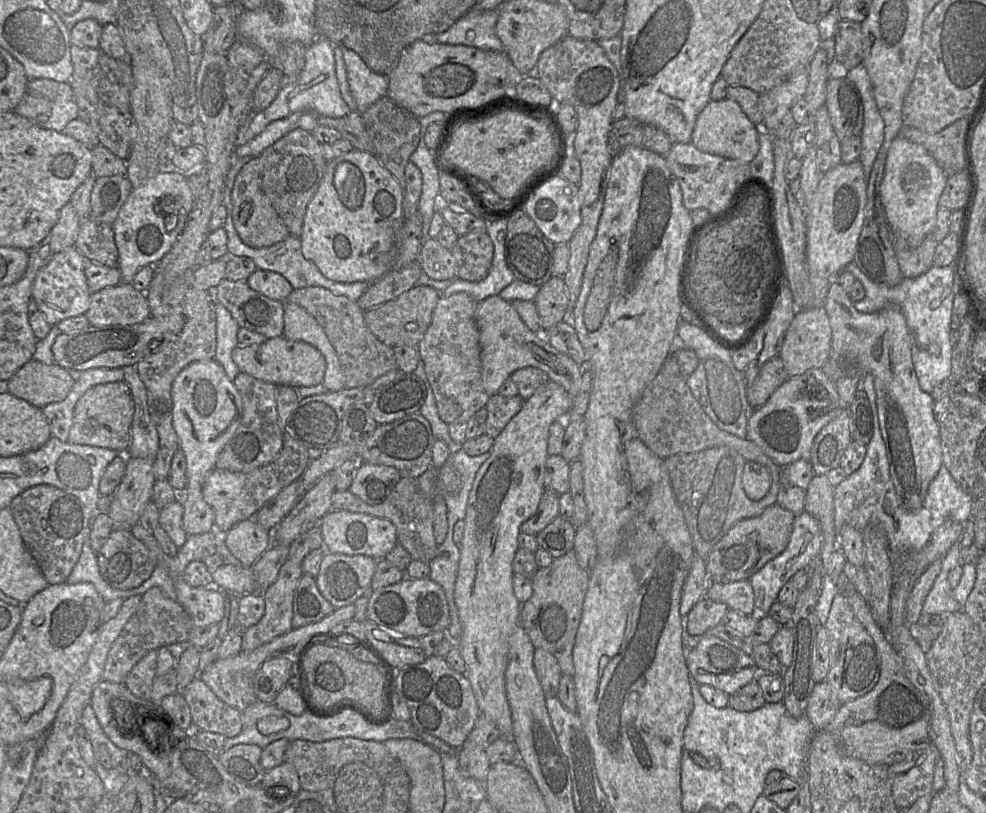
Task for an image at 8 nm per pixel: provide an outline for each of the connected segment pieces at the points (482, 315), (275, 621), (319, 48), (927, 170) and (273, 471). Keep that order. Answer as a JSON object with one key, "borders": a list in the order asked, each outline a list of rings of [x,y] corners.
{"borders":[[[[499,295],[478,302],[475,321],[479,330],[482,380],[489,396],[499,392],[511,374],[524,367],[535,367],[547,374],[549,380],[561,385],[572,397],[580,387],[582,367],[571,357],[555,349],[542,332],[530,330],[510,302]]],[[[287,559],[280,568],[278,577],[266,590],[261,592],[265,601],[265,613],[254,625],[242,633],[242,650],[251,651],[272,641],[292,629],[293,598],[297,585],[303,575],[301,563]]],[[[319,36],[311,45],[307,46],[304,54],[305,65],[298,75],[297,79],[285,80],[285,77],[283,75],[283,83],[272,103],[266,109],[254,112],[240,128],[236,139],[236,146],[242,145],[247,141],[253,139],[255,136],[260,134],[272,121],[282,118],[288,118],[295,112],[312,112],[303,113],[297,121],[298,127],[308,132],[312,132],[319,125],[317,116],[340,118],[347,115],[350,112],[350,109],[347,103],[343,100],[339,89],[339,84],[335,73],[335,58],[333,49],[334,45],[322,36]]],[[[900,135],[893,140],[886,158],[880,197],[890,230],[901,236],[911,248],[918,247],[928,235],[932,235],[937,211],[940,208],[939,199],[946,186],[947,179],[948,175],[922,145]]],[[[286,385],[278,386],[276,403],[283,433],[283,447],[274,461],[248,472],[231,472],[216,466],[206,477],[202,488],[203,498],[213,508],[215,524],[221,531],[227,532],[237,523],[253,518],[258,510],[282,489],[298,480],[308,467],[311,461],[308,449],[296,441],[286,429],[288,418],[296,409],[299,400],[295,388]]]]}

